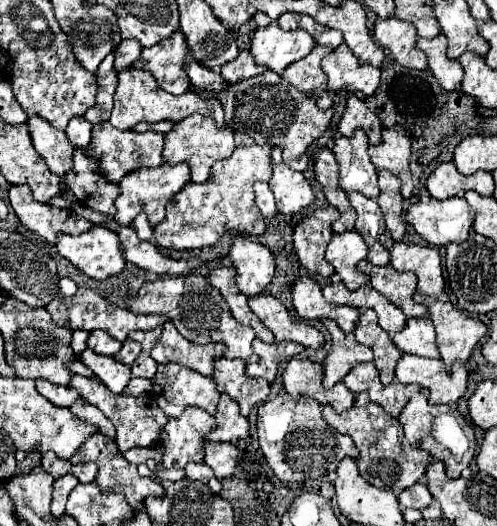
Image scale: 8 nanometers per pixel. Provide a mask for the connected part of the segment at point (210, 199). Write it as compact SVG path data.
M235 132L235 144L237 148L229 158L213 164L207 182L189 182L173 196L165 220L155 226L155 240L161 248L193 250L211 246L227 230L251 236L259 236L265 232L265 218L257 210L253 198L253 184L271 180L271 148L267 144L255 144L253 138L241 132Z

